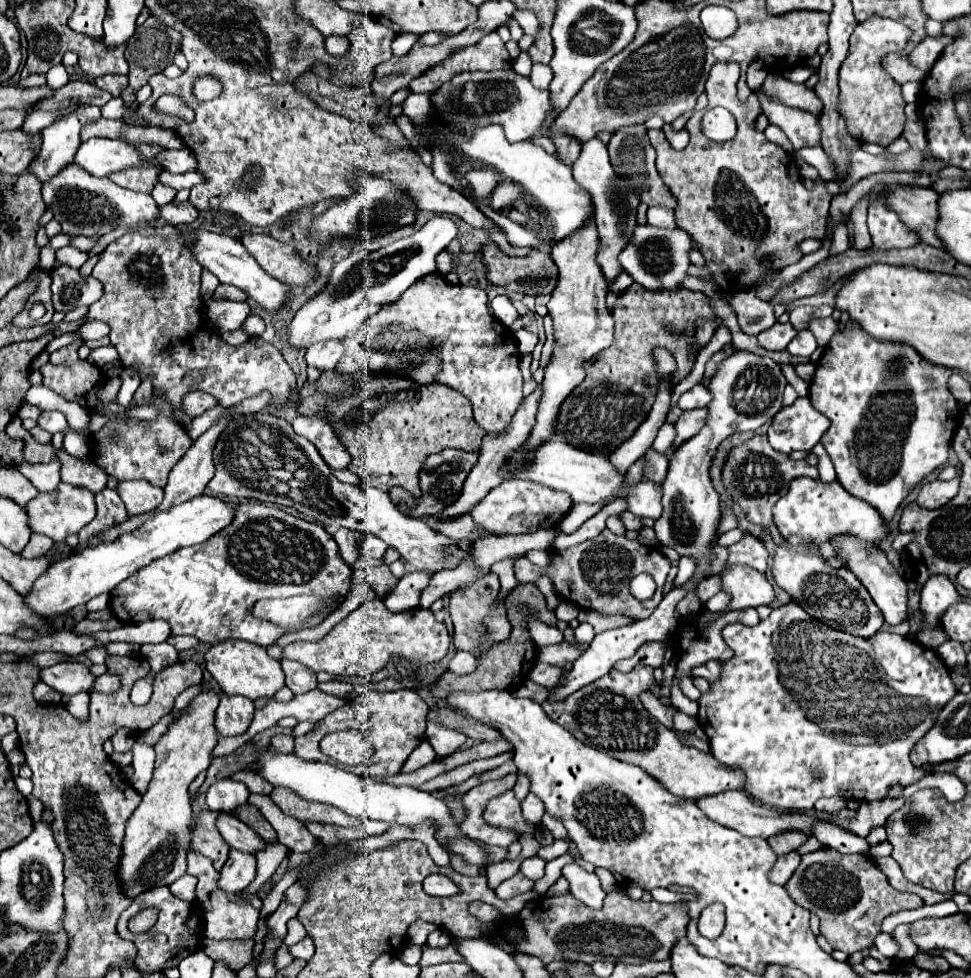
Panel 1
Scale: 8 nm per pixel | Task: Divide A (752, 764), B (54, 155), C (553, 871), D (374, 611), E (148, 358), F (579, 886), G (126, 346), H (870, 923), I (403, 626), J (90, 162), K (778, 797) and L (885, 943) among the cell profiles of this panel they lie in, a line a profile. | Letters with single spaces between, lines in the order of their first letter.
A K
B
C
D I
E G
F
H
J
L

